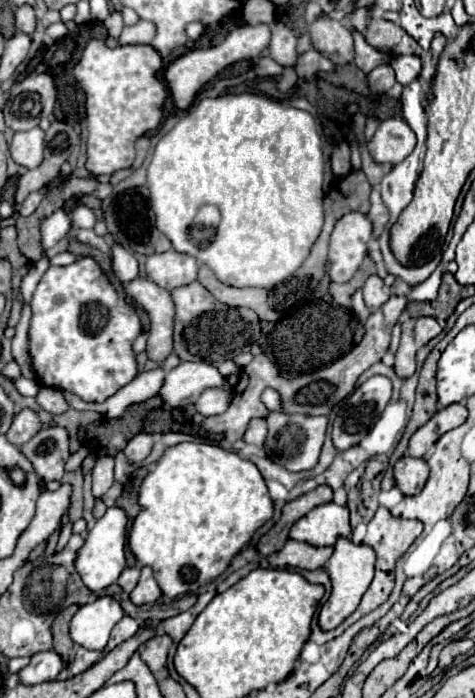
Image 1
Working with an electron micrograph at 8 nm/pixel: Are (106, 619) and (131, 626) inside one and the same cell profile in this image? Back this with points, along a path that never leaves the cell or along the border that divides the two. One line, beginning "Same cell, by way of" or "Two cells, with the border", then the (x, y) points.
Two cells, with the border (103, 654), (103, 649), (105, 649), (105, 645), (109, 642), (113, 627), (126, 614)

